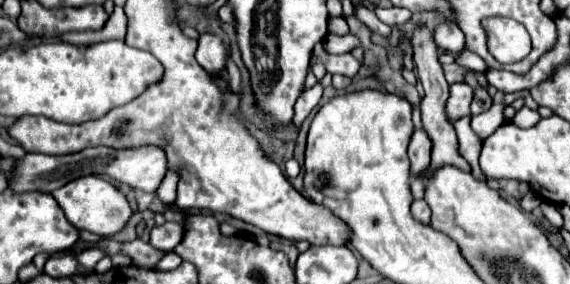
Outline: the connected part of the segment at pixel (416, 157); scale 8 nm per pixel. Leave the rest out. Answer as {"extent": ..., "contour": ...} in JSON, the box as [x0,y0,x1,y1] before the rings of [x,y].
{"extent":[408,130,430,180],"contour":[[[416,130],[412,136],[412,142],[408,146],[408,158],[410,158],[410,180],[416,180],[418,174],[422,174],[430,164],[430,138],[424,134],[424,130]]]}

